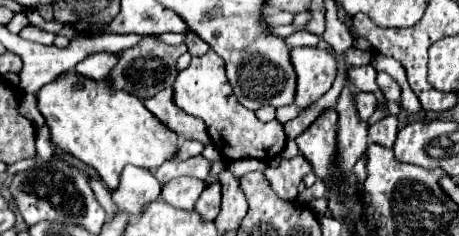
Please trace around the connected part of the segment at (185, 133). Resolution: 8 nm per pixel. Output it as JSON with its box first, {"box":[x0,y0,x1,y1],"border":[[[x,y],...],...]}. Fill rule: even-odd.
{"box":[144,88,210,146],"border":[[[166,88],[158,92],[154,98],[146,98],[144,106],[162,122],[166,124],[172,132],[176,132],[184,140],[198,140],[204,146],[210,144],[206,126],[200,118],[186,114],[182,108],[176,106],[174,102],[174,92],[172,88]]]}

